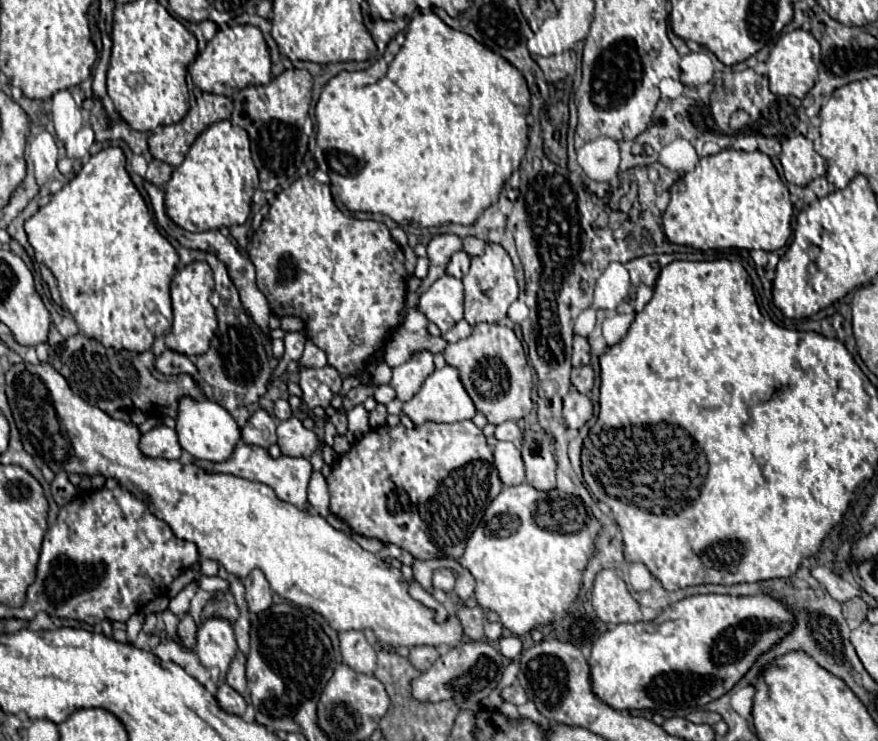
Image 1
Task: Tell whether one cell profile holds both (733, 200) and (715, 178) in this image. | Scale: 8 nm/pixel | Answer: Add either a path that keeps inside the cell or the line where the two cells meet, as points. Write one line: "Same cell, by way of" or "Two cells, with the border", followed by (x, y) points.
Same cell, by way of (731, 193)

